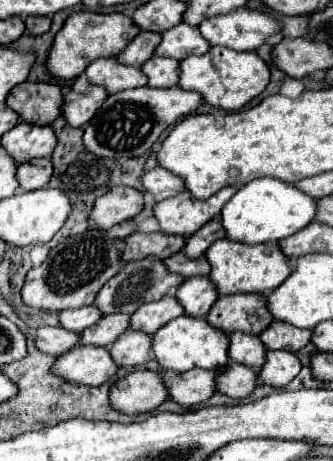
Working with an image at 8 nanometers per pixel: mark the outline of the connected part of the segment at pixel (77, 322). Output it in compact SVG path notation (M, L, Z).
M92 305L82 307L82 309L68 309L60 313L60 325L64 329L70 329L72 333L82 333L86 327L94 325L100 319L100 311Z

